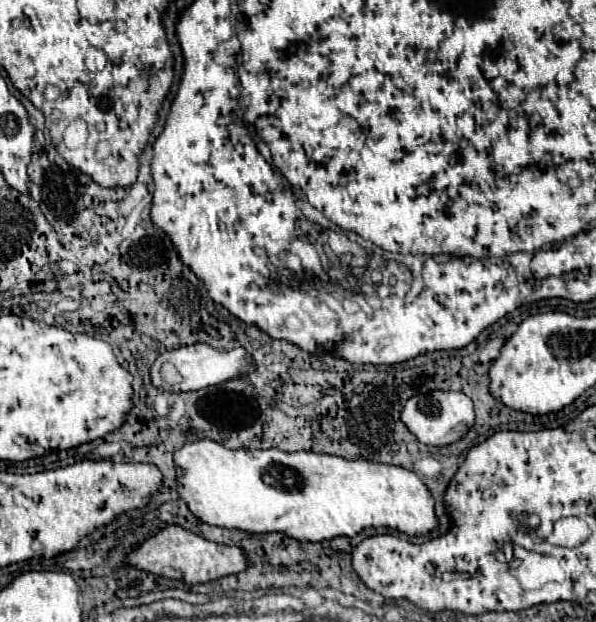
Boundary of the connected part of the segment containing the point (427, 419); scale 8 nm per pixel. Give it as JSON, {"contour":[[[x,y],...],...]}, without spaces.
{"contour":[[[429,392],[413,396],[405,404],[401,420],[417,436],[419,442],[431,446],[447,446],[461,440],[471,430],[471,426],[475,424],[475,412],[471,398],[463,392]]]}

